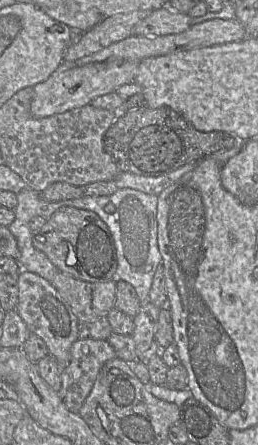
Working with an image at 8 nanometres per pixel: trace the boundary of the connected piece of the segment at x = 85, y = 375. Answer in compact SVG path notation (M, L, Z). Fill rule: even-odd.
M81 338L71 347L69 364L61 370L59 396L66 407L78 413L90 394L102 366L117 357L107 340Z

